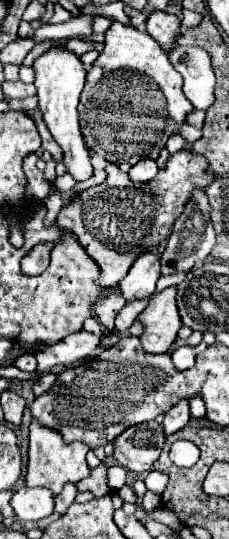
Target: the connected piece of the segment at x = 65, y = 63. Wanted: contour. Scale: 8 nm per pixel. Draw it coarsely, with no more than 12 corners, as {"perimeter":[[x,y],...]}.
{"perimeter":[[54,47],[34,61],[38,107],[74,181],[94,169],[78,123],[86,69]]}

